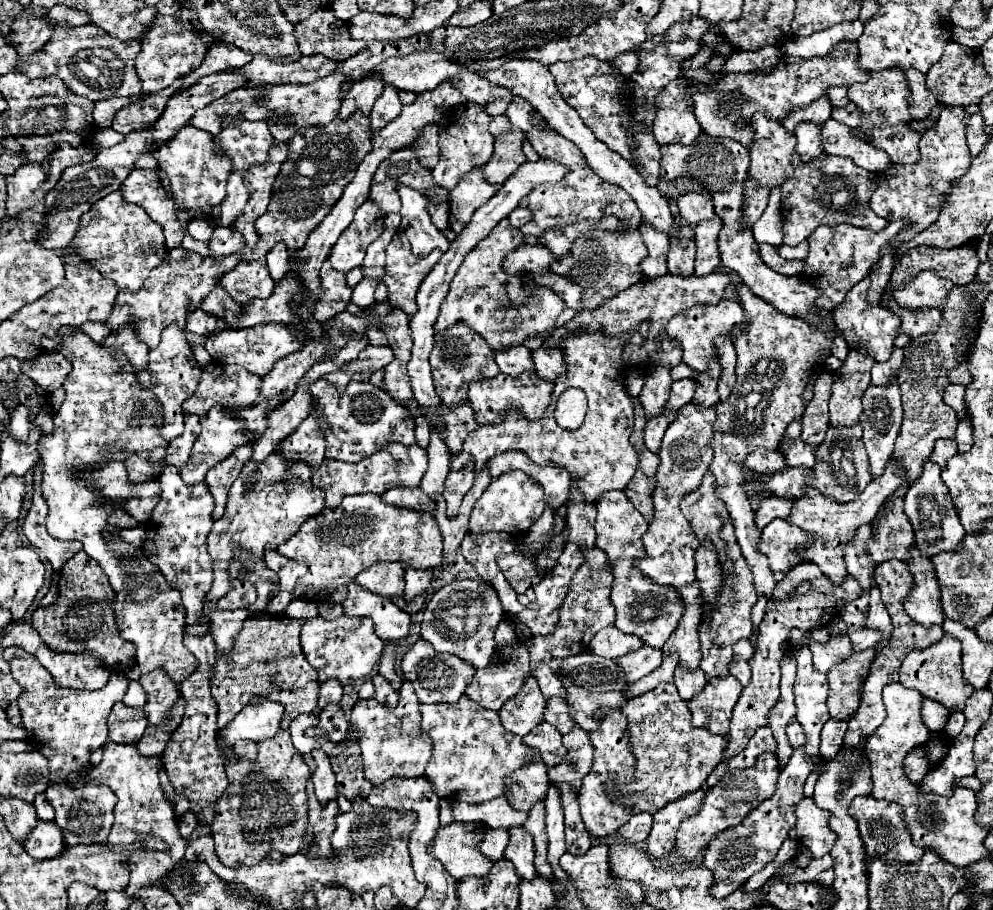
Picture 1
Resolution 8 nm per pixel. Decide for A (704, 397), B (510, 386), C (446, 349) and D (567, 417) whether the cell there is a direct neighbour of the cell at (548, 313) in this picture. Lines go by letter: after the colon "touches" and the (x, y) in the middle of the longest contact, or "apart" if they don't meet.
A: apart
B: apart
C: touches (470, 329)
D: apart

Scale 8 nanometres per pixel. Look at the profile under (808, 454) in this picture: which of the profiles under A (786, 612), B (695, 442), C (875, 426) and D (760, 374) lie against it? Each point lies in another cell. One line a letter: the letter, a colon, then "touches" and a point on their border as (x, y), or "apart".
A: apart
B: apart
C: apart
D: touches (779, 441)

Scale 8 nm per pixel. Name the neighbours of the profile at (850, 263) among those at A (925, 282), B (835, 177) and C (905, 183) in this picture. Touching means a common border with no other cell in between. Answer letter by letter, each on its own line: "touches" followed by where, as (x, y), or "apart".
A: apart
B: touches (847, 224)
C: touches (896, 236)

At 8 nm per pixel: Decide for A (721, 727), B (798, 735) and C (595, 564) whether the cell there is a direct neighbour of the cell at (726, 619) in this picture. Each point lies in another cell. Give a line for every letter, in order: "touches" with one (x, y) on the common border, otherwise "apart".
A: touches (717, 677)
B: apart
C: apart

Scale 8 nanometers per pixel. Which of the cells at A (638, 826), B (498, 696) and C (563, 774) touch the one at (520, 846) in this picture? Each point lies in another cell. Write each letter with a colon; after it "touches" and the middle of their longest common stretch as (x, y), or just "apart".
A: apart
B: apart
C: apart

